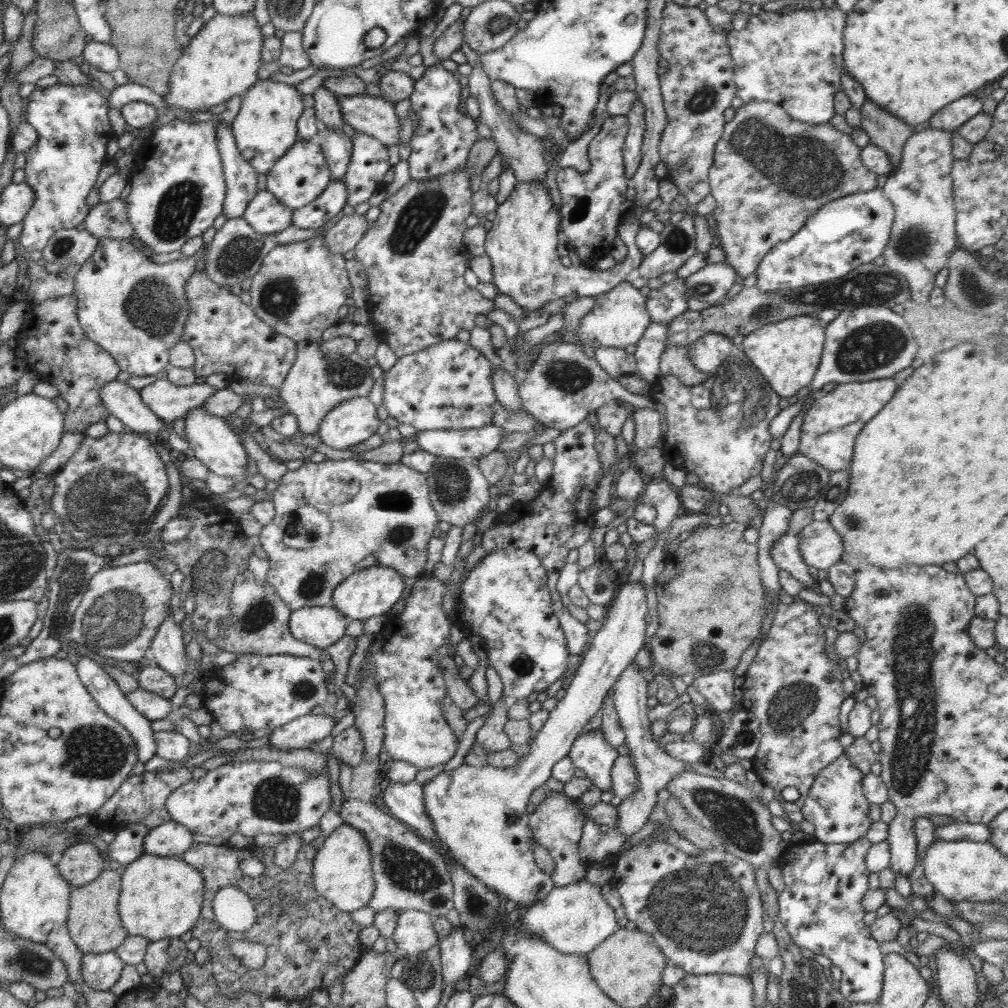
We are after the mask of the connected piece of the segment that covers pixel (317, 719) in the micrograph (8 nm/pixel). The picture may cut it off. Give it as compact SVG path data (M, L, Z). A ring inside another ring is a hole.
M306 714L277 726L270 733L269 745L274 749L308 749L312 742L320 742L330 735L340 714Z

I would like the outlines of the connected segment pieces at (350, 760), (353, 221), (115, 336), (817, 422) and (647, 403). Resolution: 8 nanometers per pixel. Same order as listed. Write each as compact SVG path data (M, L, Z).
M353 725L334 737L330 750L332 756L340 763L346 763L350 767L356 767L364 758L364 740L360 731Z
M352 214L344 216L336 222L323 236L325 245L334 254L344 254L355 247L355 244L363 237L363 234L370 229L366 216Z
M99 239L92 256L83 262L75 274L74 296L77 300L77 319L84 334L99 344L110 356L114 357L120 370L134 376L154 376L170 367L169 352L182 340L184 325L189 317L188 299L184 296L184 287L203 253L200 248L194 256L167 263L153 263L132 244L122 239Z
M894 378L838 384L833 390L818 396L808 407L806 414L804 414L804 420L802 420L802 432L820 436L825 432L846 426L846 424L858 422L858 420L868 423L894 396L897 388L898 385L896 385Z
M566 341L540 344L538 357L526 358L531 363L522 384L517 385L522 410L547 428L560 431L572 428L586 421L590 414L597 412L603 404L622 401L633 410L640 407L655 409L656 402L648 394L637 395L614 380L595 358L584 354L574 343Z

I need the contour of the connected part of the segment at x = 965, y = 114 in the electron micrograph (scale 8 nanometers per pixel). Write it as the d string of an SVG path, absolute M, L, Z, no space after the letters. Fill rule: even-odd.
M966 95L936 111L929 123L932 127L956 132L964 122L982 111L983 99Z

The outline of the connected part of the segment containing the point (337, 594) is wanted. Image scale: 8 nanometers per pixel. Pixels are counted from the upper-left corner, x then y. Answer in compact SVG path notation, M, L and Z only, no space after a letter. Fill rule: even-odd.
M374 565L354 572L343 580L332 593L333 607L348 619L366 621L375 616L386 616L388 610L399 601L402 592L407 588L404 577L393 568Z

